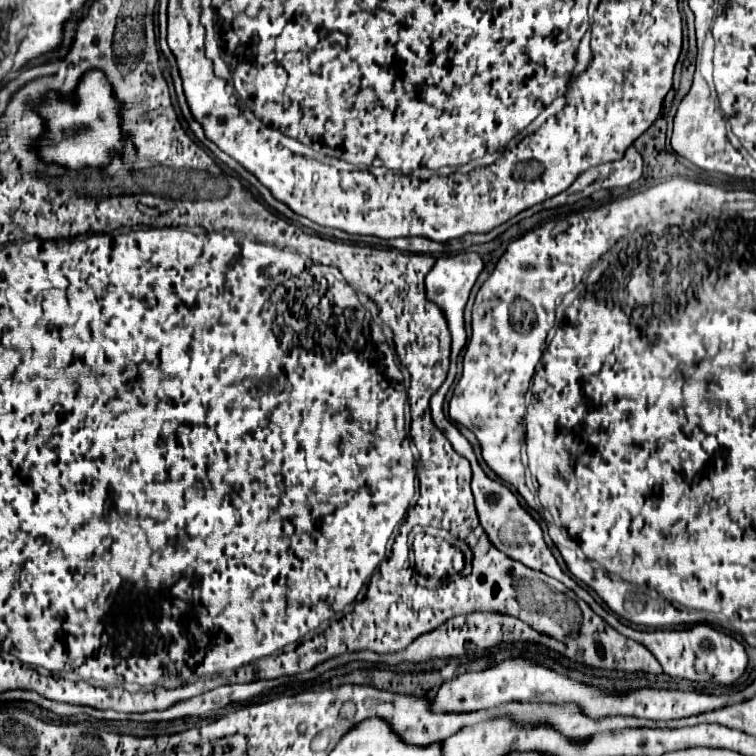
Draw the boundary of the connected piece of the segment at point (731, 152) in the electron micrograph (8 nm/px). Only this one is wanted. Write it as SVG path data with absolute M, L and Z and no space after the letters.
M695 75L693 85L689 93L683 97L677 109L675 121L673 121L673 135L671 135L673 151L703 171L715 171L715 173L723 173L731 177L755 177L745 157L731 145L727 137L723 113L717 111L717 103L711 97L713 95L711 95L711 87L707 85L707 81L701 75Z

